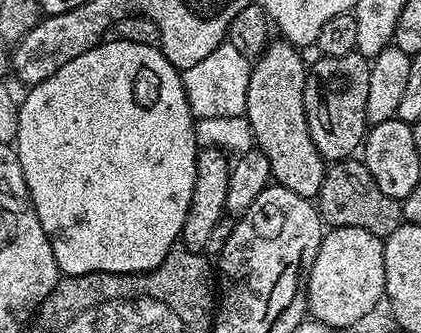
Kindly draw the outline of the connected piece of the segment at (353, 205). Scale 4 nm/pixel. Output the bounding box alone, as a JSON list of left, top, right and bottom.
[317,156,404,239]

